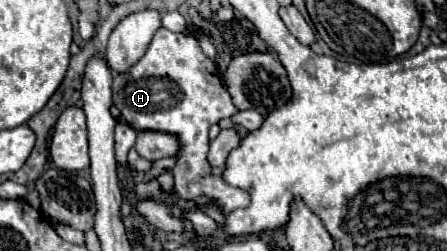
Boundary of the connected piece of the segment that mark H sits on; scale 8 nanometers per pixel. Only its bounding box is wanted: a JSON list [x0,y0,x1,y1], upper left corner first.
[112,27,250,223]

